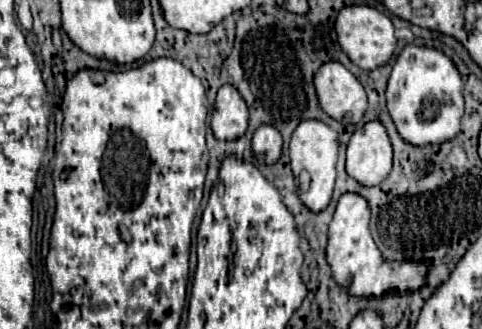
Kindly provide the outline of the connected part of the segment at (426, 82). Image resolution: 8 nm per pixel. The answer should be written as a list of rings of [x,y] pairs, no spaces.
[[[405,46],[399,54],[385,90],[387,110],[397,134],[413,146],[443,144],[457,136],[463,118],[463,82],[455,64],[435,48]]]

